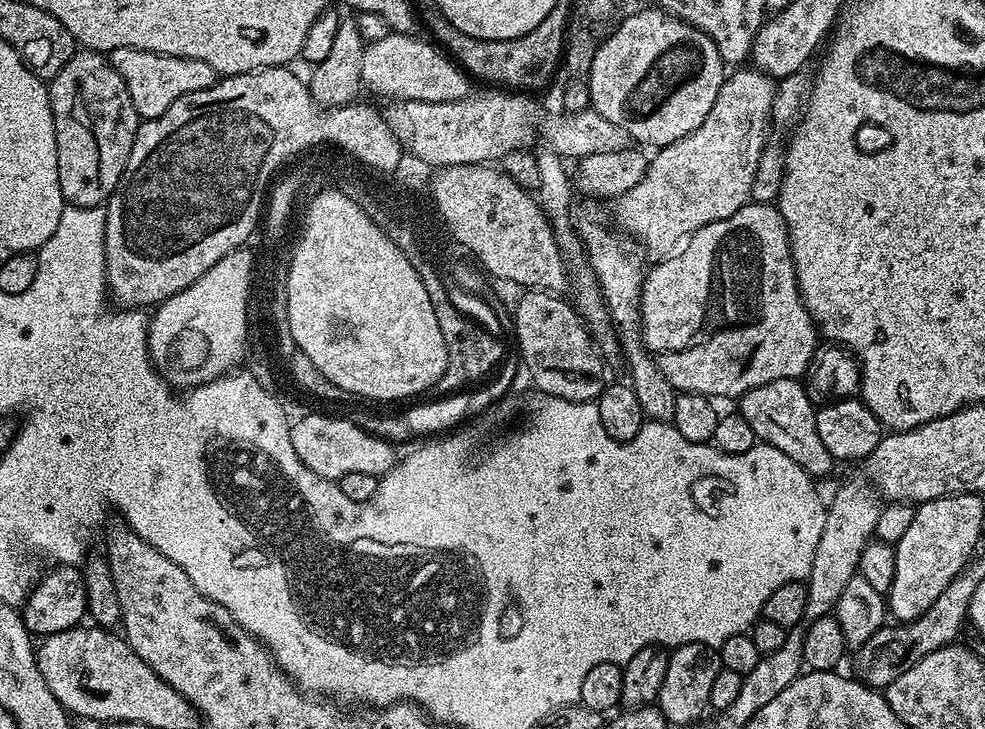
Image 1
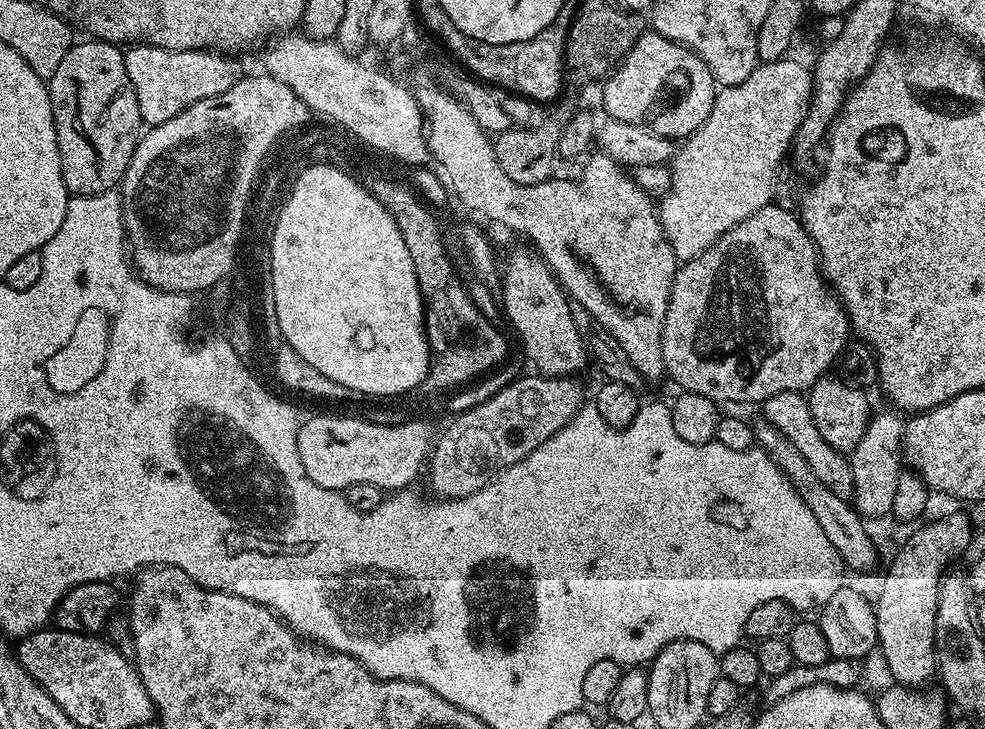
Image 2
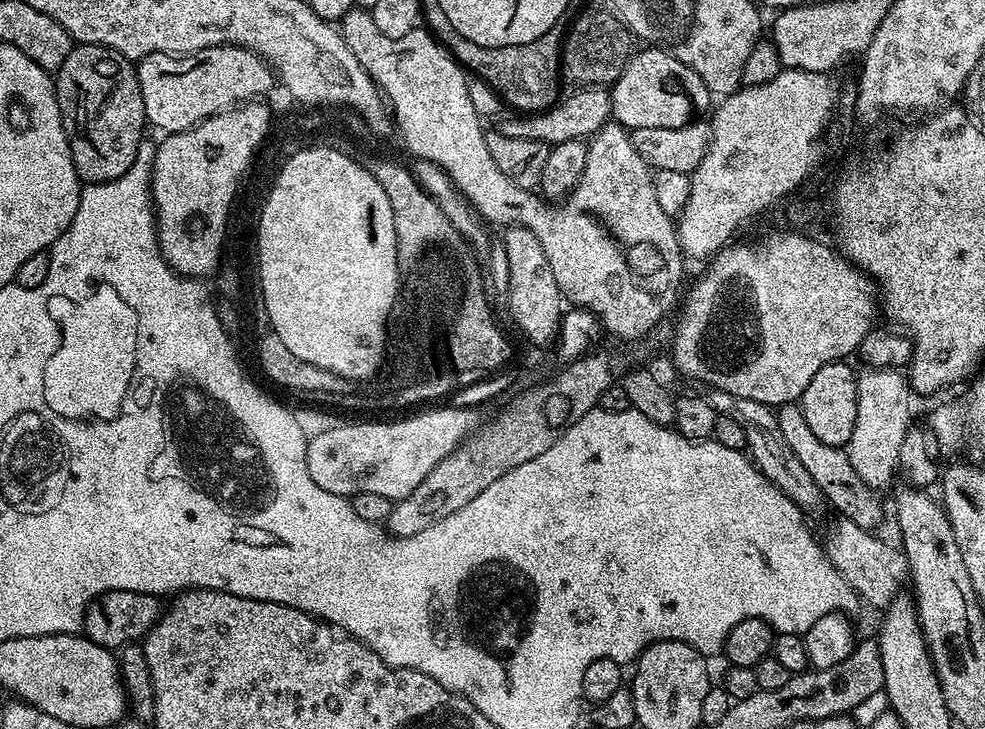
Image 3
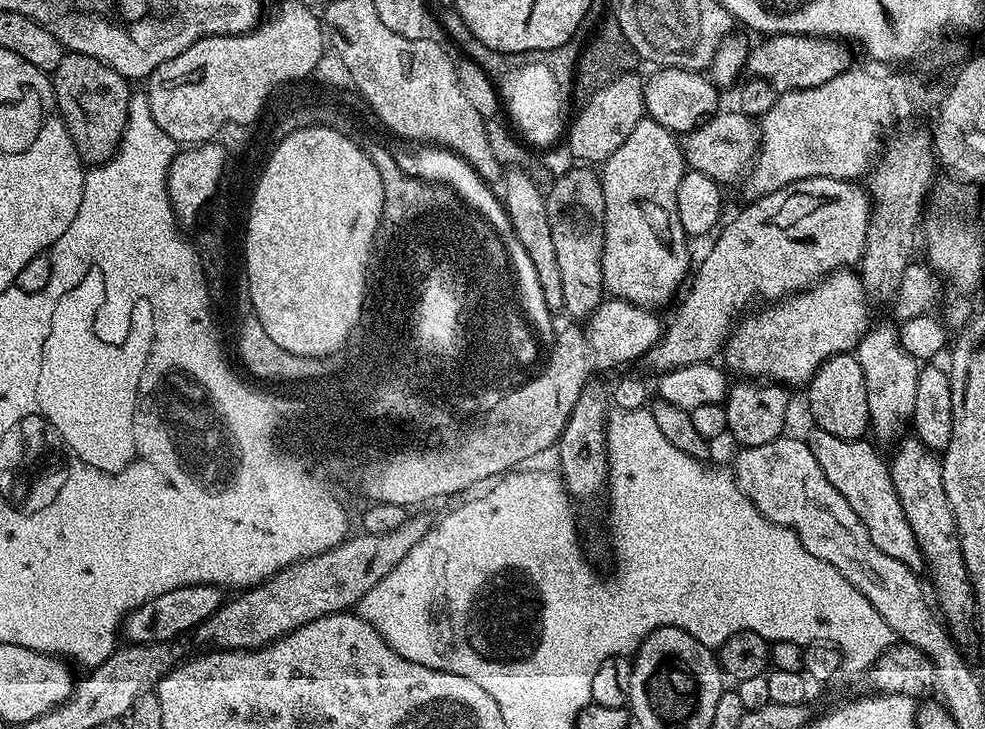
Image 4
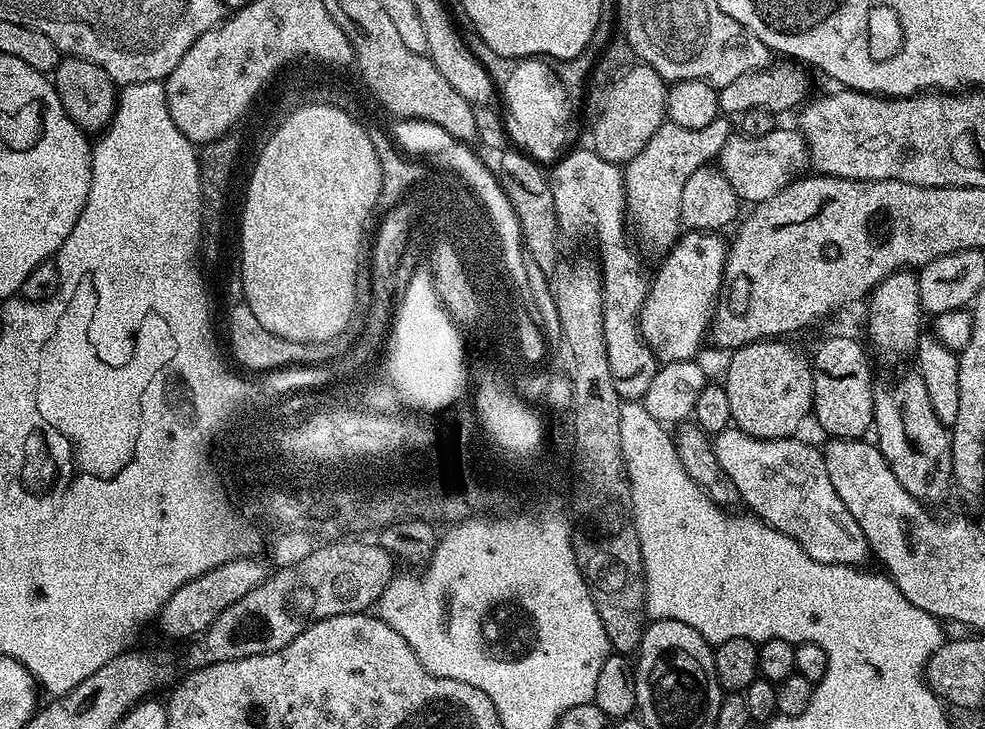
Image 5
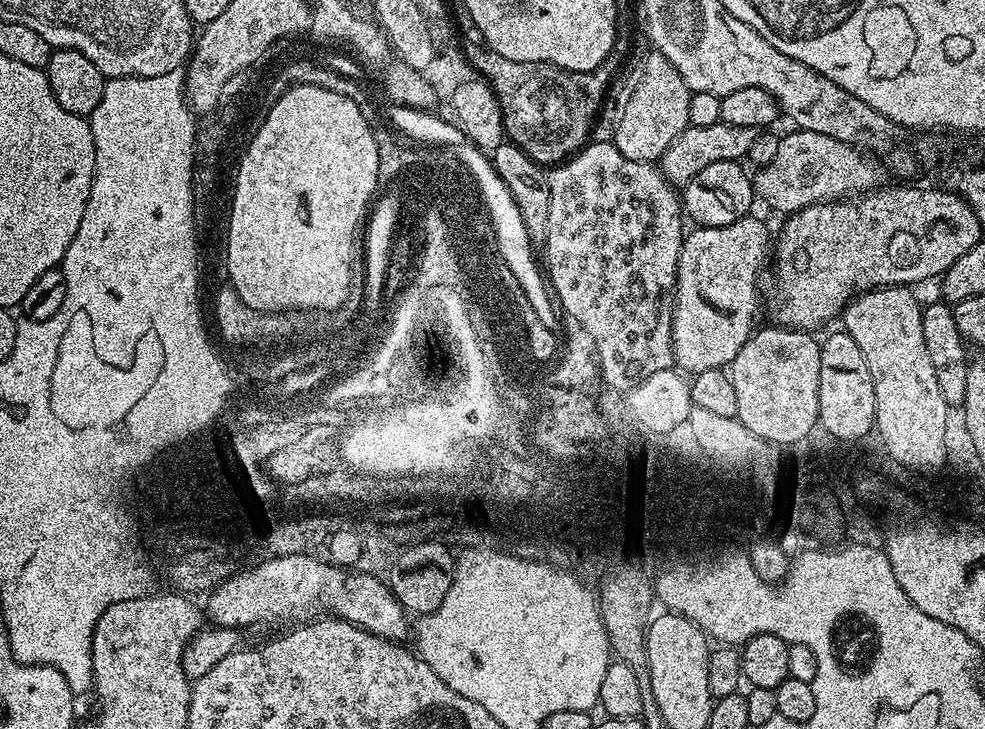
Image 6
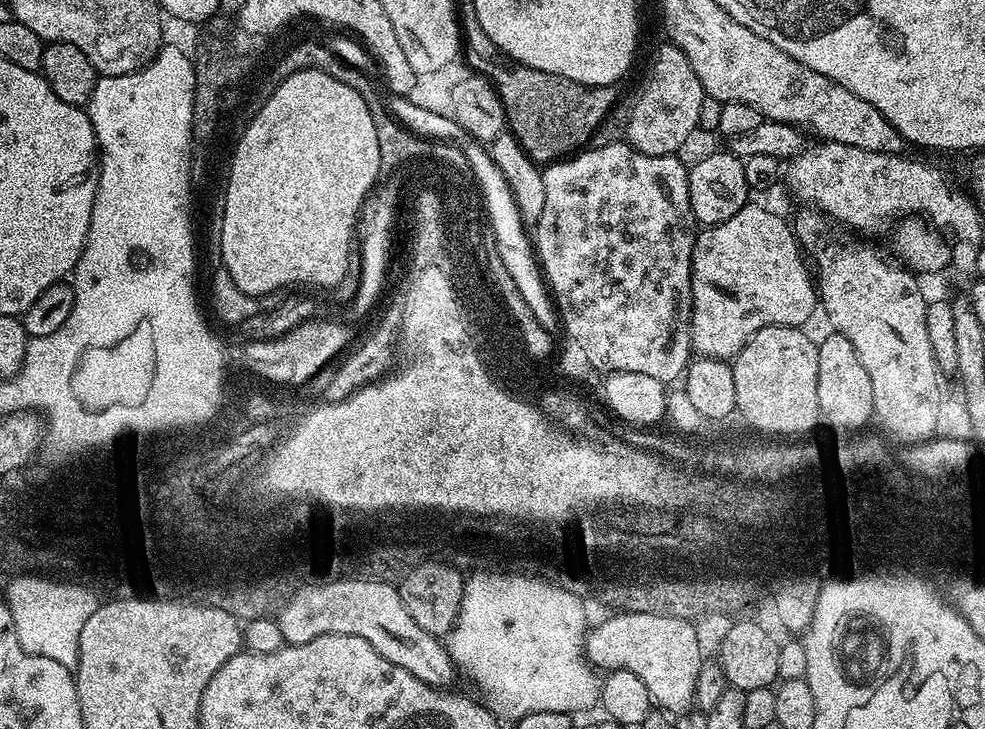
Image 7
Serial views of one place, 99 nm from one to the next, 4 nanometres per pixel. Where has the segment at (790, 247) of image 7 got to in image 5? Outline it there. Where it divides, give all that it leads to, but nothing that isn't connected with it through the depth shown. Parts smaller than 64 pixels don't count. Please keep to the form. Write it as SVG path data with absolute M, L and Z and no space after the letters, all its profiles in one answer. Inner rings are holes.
M685 231L676 243L667 249L665 256L668 257L661 262L656 277L651 277L648 296L640 306L638 332L639 335L644 335L643 343L651 349L661 365L696 360L704 340L706 344L706 337L709 335L710 325L722 296L724 263L728 261L728 244L720 236L723 235L716 232Z

